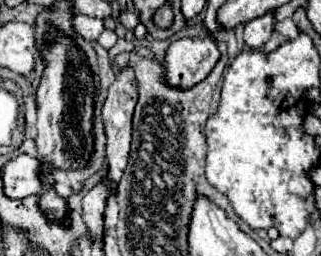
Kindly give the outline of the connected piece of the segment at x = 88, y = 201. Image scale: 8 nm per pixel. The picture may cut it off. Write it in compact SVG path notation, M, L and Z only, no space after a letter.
M97 184L83 198L83 218L85 218L89 232L95 240L103 238L103 212L105 212L109 194L111 194L111 186Z

